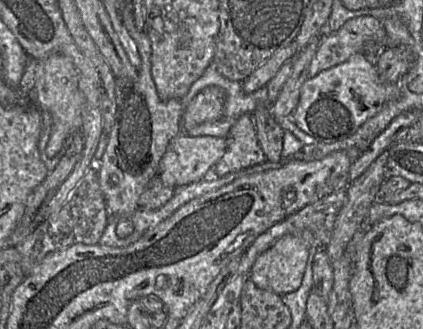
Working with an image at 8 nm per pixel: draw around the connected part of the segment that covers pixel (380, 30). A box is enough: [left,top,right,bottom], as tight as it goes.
[309,16,387,78]

